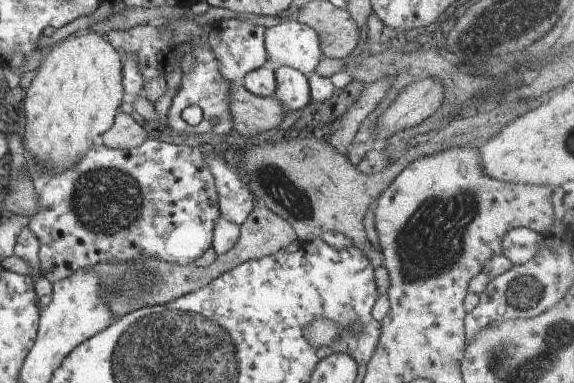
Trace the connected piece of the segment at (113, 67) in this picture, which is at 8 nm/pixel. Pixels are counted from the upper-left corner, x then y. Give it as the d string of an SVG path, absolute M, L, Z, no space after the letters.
M86 31L80 36L66 38L65 40L58 42L54 45L43 57L40 63L40 67L36 69L38 72L34 78L30 88L27 90L27 97L25 98L25 115L26 125L24 130L20 131L21 138L23 140L23 146L28 150L28 157L32 157L36 163L43 165L48 171L48 174L60 174L68 169L71 169L80 162L80 159L94 146L94 138L98 134L103 135L107 130L112 128L115 121L115 116L120 111L120 105L126 100L124 87L122 84L123 79L123 64L119 57L118 51L108 42L103 39L103 36L99 33L92 31Z

